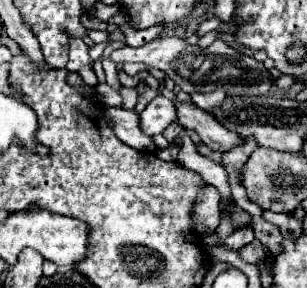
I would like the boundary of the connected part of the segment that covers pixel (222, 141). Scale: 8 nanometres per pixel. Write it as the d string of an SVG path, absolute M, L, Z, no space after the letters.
M164 88L160 94L164 94L166 98L170 98L174 102L176 116L178 116L176 122L182 128L194 130L210 150L226 152L226 150L234 148L236 144L242 144L242 140L238 136L232 136L232 132L228 132L226 128L220 128L220 124L216 124L216 120L212 120L212 116L208 116L208 112L200 110L192 102L178 102L176 94L168 88Z

